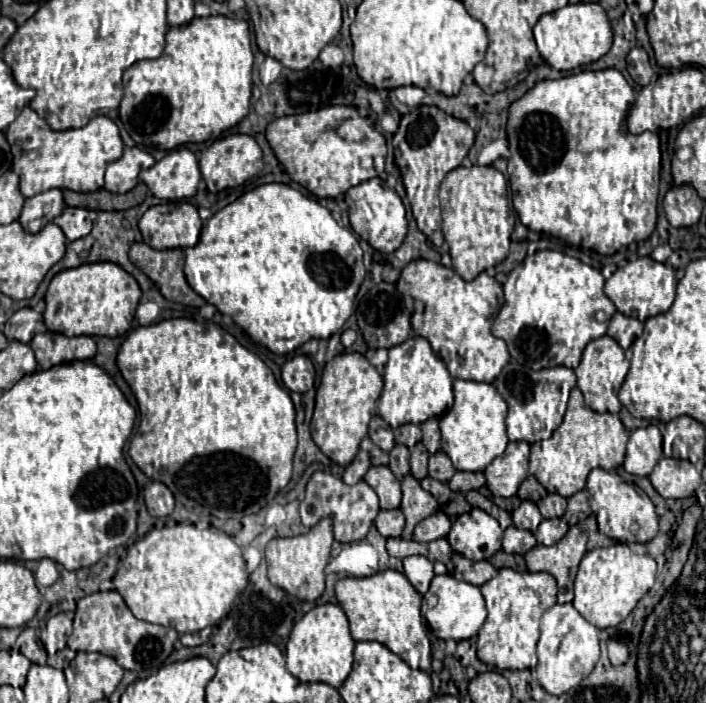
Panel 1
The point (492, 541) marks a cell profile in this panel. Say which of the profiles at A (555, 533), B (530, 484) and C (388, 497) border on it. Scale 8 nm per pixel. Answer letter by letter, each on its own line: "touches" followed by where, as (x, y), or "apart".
A: apart
B: apart
C: apart

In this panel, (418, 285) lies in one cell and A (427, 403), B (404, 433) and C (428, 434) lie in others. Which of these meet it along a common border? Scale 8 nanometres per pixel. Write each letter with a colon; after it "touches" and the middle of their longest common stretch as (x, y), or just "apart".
A: touches (436, 353)
B: apart
C: apart

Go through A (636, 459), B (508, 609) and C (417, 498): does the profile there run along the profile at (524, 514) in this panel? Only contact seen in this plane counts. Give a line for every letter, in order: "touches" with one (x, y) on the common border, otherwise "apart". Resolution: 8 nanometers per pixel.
A: apart
B: apart
C: apart

